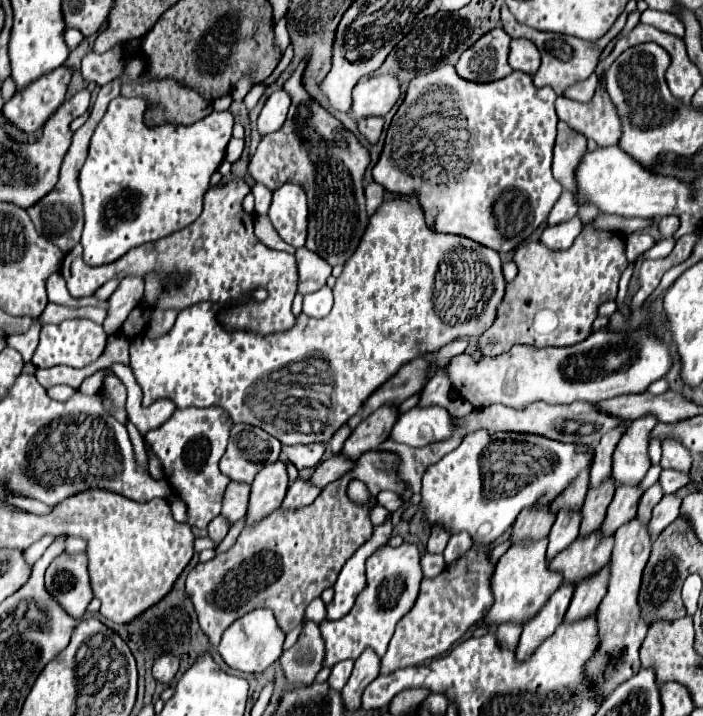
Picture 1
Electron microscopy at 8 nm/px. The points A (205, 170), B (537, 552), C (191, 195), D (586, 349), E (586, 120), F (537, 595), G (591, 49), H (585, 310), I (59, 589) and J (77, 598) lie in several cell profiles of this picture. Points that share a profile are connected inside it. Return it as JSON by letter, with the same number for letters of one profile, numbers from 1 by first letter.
{"A":1,"B":2,"C":1,"D":3,"E":4,"F":2,"G":5,"H":6,"I":7,"J":7}

